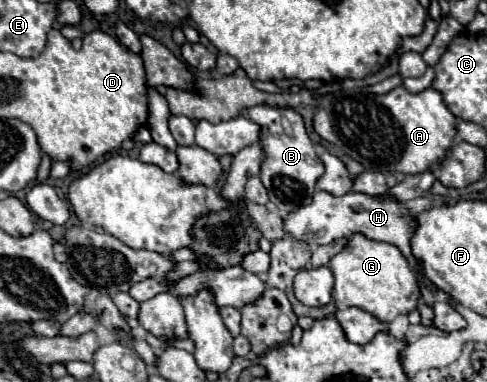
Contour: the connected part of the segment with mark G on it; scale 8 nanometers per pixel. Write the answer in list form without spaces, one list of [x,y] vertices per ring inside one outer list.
[[[362,233],[348,237],[344,249],[330,261],[334,275],[332,297],[342,305],[360,307],[384,323],[394,321],[402,313],[416,309],[420,299],[420,287],[416,275],[410,271],[406,257],[392,243],[380,243],[366,239]]]

